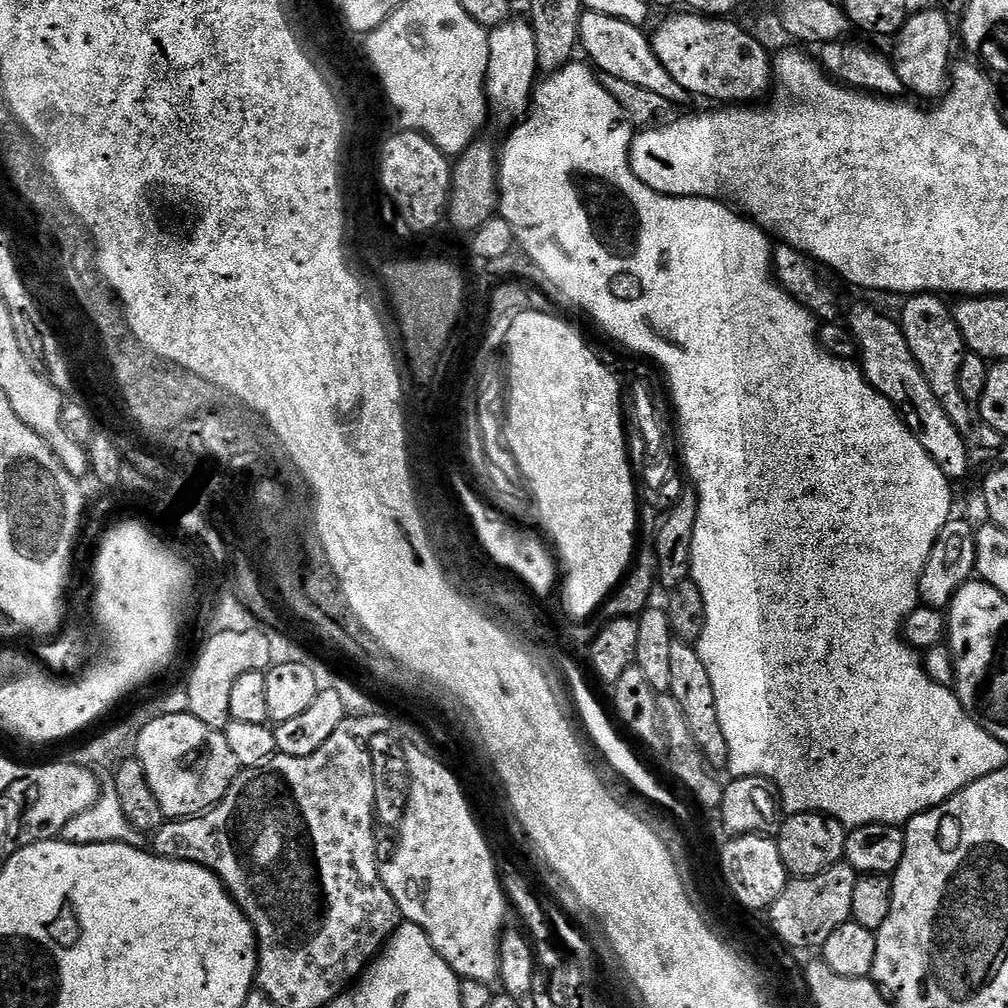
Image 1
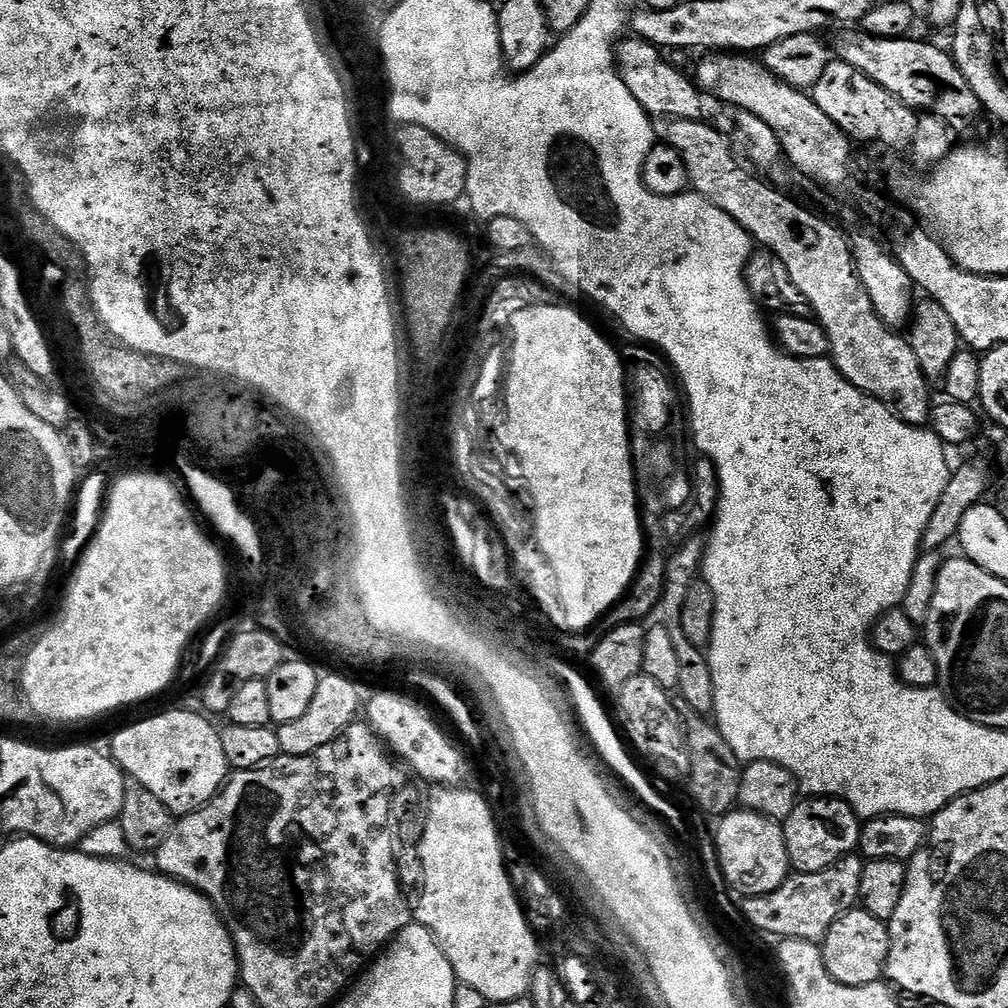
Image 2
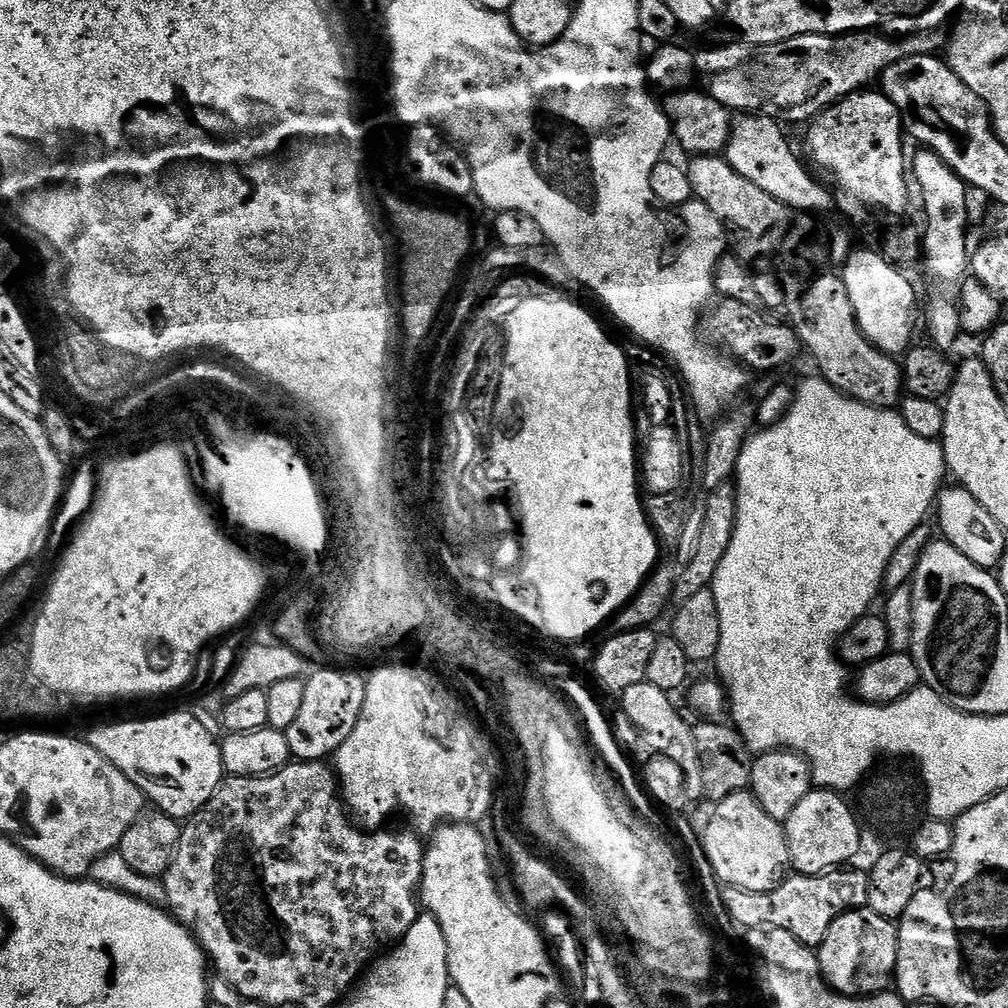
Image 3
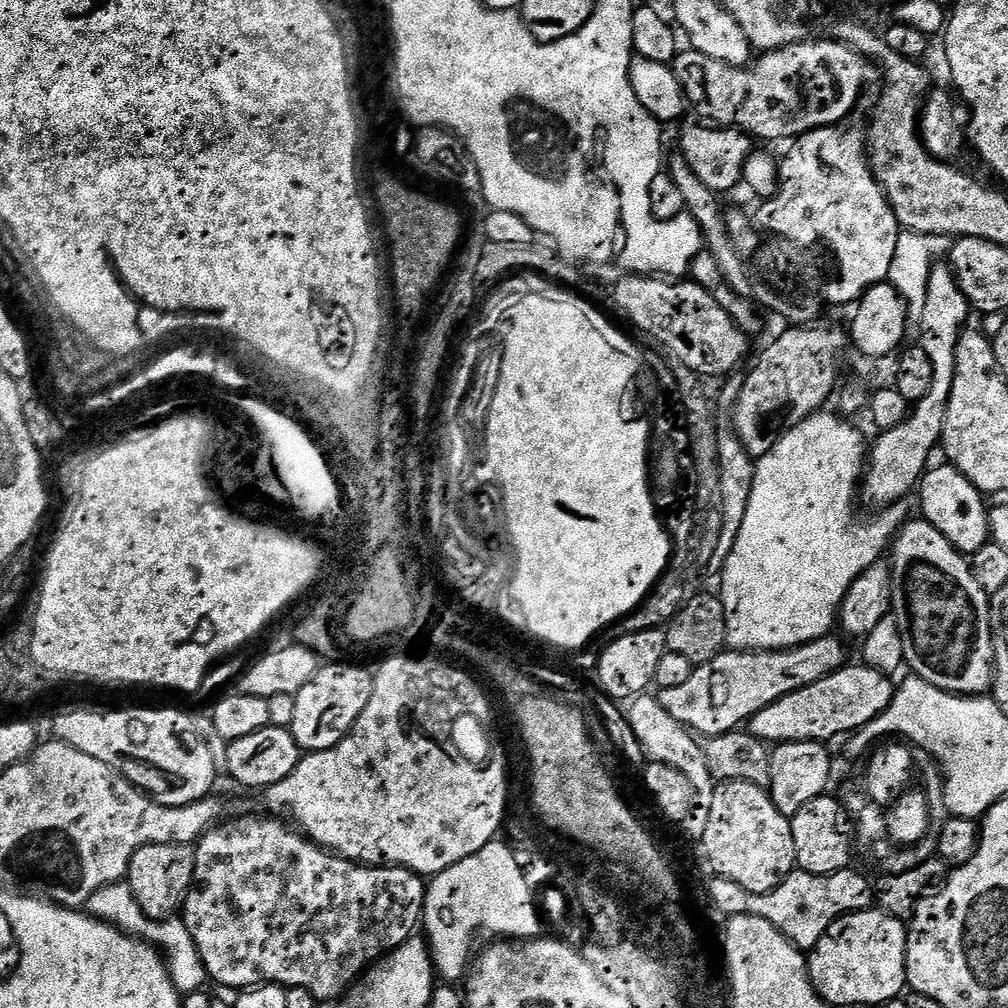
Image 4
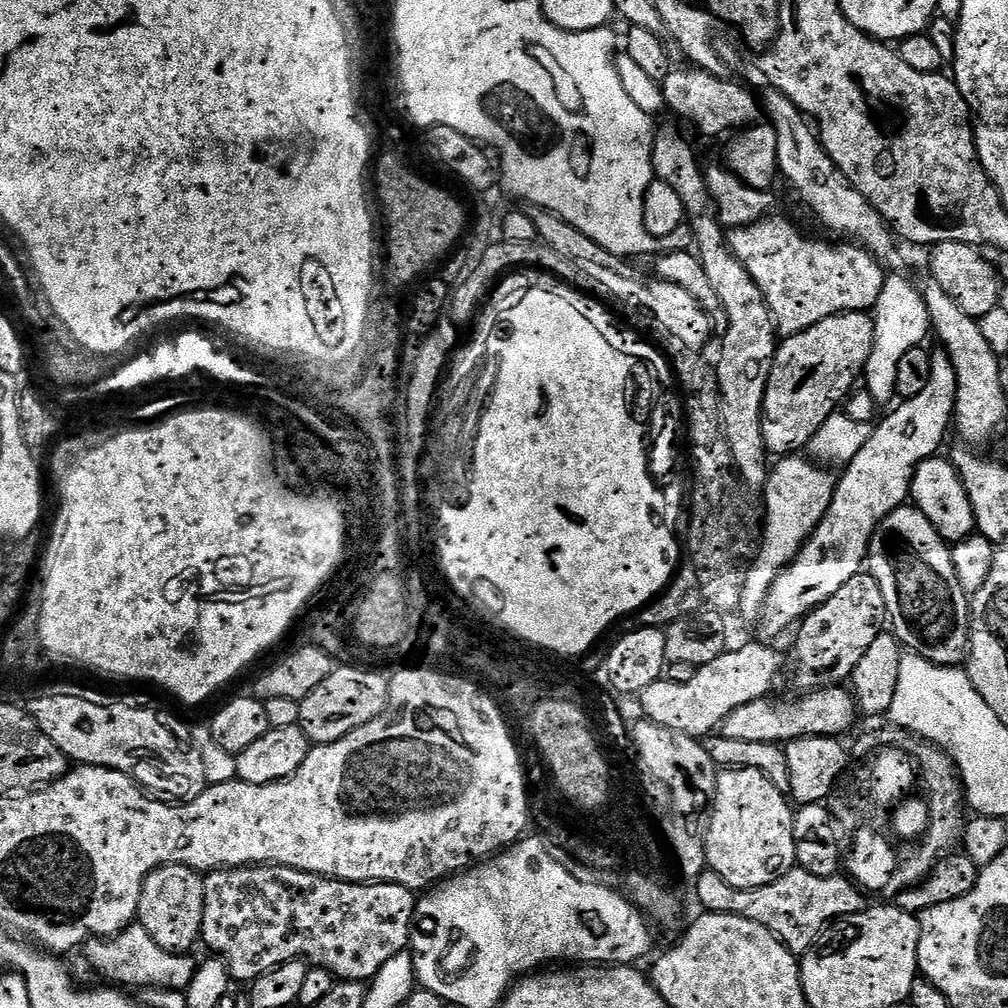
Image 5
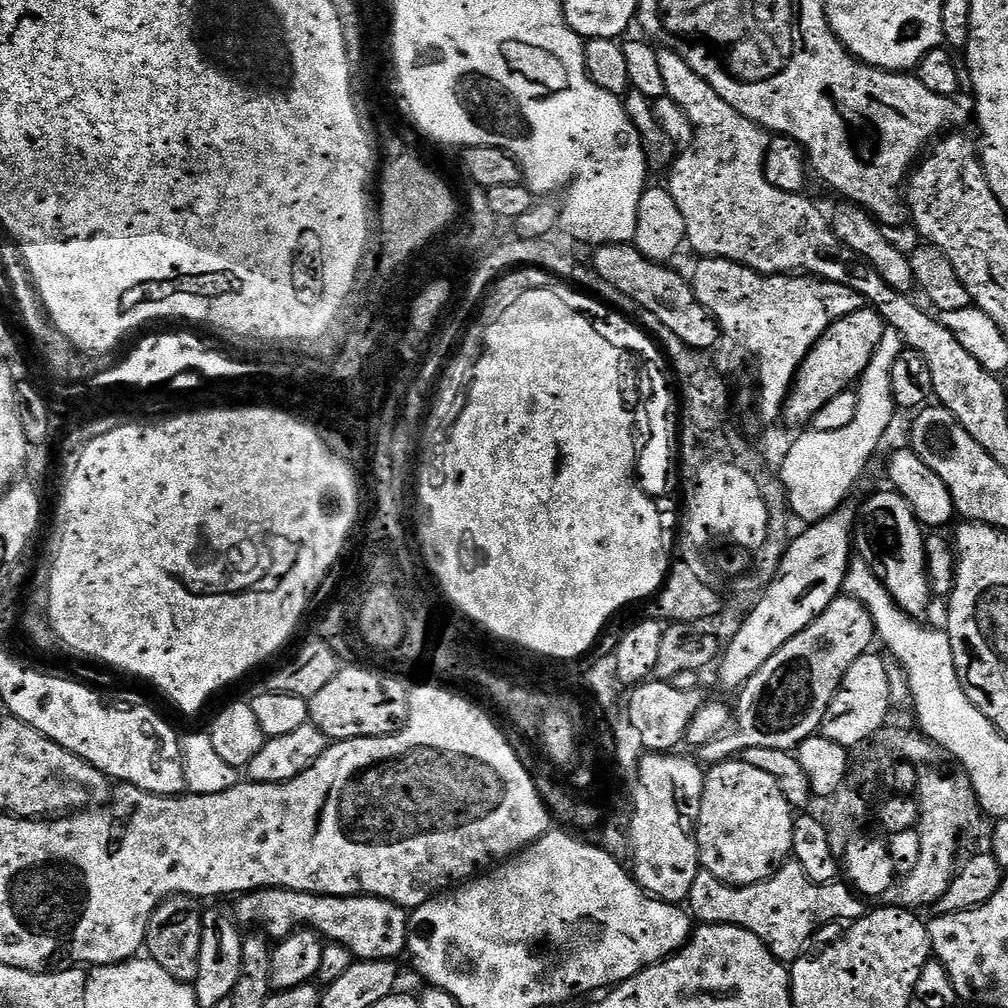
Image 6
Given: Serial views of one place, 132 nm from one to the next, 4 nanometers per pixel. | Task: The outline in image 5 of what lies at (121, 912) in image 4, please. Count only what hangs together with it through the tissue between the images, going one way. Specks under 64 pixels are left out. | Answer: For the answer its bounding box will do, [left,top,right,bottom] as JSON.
[82,922,198,992]

